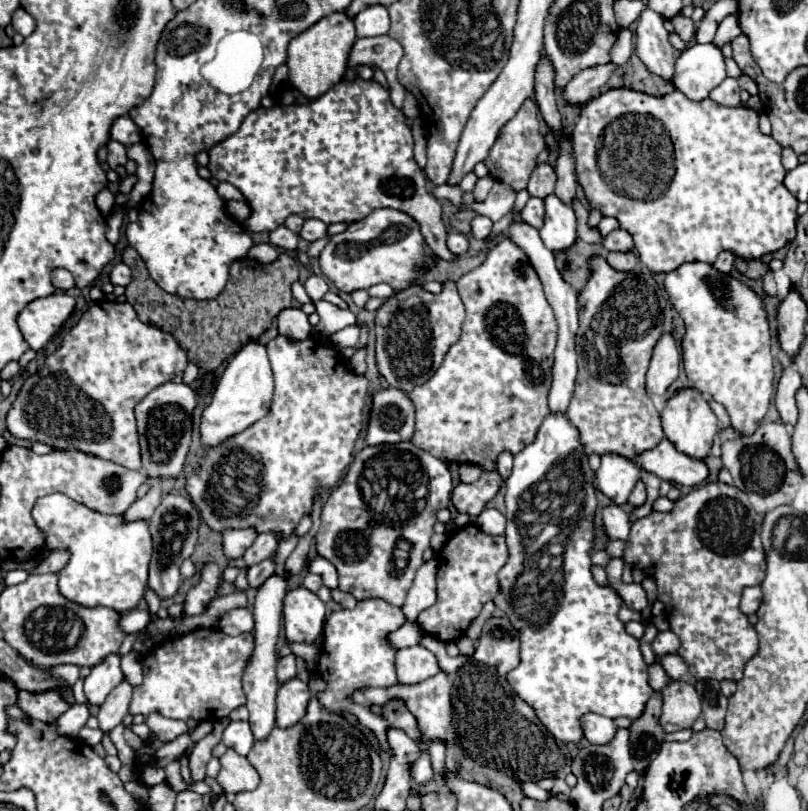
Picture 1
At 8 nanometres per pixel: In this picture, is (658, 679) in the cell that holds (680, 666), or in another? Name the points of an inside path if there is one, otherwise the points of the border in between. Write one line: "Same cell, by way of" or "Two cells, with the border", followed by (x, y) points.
Two cells, with the border (658, 659), (671, 678), (671, 681)

